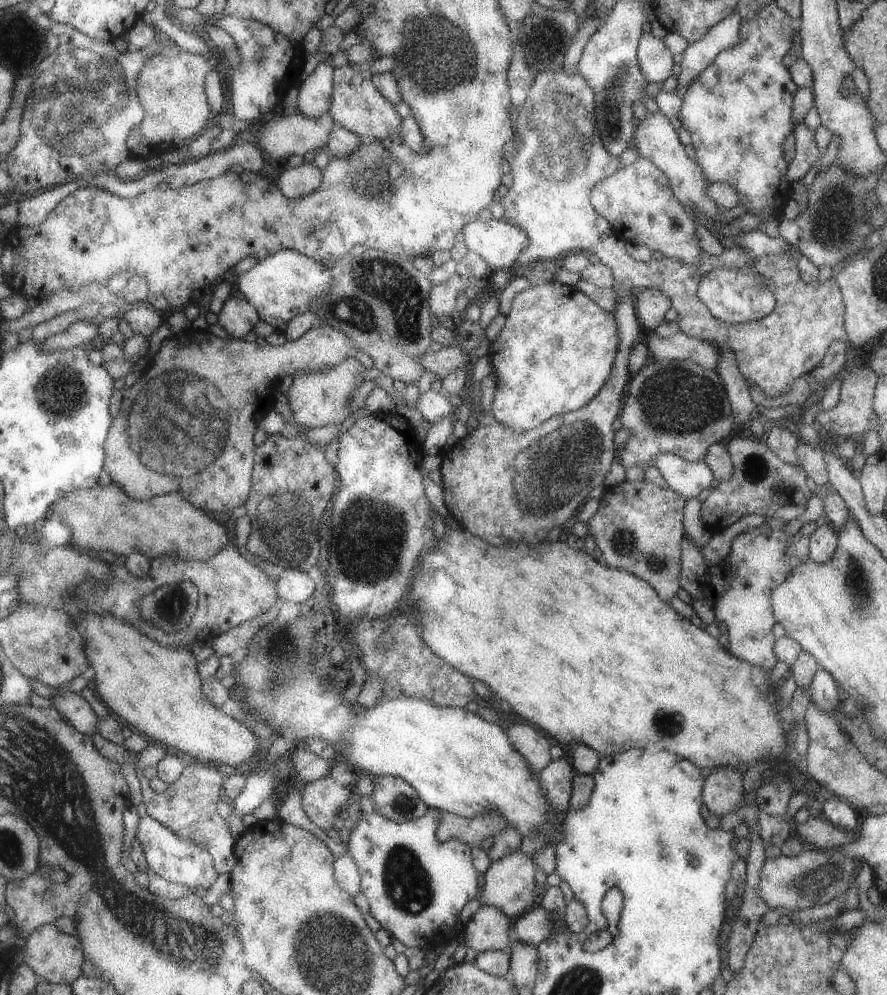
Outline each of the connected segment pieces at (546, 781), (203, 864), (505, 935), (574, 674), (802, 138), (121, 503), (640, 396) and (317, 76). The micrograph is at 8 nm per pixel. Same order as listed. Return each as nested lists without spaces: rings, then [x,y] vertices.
[[[563,756],[552,759],[548,766],[545,766],[538,774],[543,793],[557,812],[561,824],[565,812],[569,809],[574,776],[575,770],[570,767],[568,760]]]
[[[146,815],[139,819],[136,838],[140,839],[143,844],[149,866],[154,872],[166,880],[182,883],[192,888],[211,888],[219,872],[215,856],[212,856],[206,847],[187,841],[153,816]]]
[[[481,905],[478,912],[468,921],[463,933],[467,947],[474,948],[478,953],[502,950],[511,943],[510,919],[492,905]]]
[[[450,528],[446,538],[442,540],[440,548],[436,552],[428,552],[424,556],[422,568],[416,574],[414,580],[414,596],[418,602],[422,602],[424,614],[424,636],[428,636],[428,644],[436,648],[440,658],[448,660],[454,668],[460,672],[478,678],[484,682],[498,698],[510,702],[510,706],[528,722],[532,722],[556,741],[564,744],[570,742],[582,743],[593,748],[600,757],[616,754],[622,750],[634,748],[646,748],[646,746],[658,746],[660,750],[670,750],[692,764],[700,768],[718,768],[734,766],[742,772],[749,766],[759,761],[765,761],[766,768],[771,771],[780,767],[784,771],[791,759],[796,758],[792,748],[792,740],[786,742],[784,728],[780,724],[778,709],[770,706],[771,694],[777,695],[778,688],[771,688],[769,672],[754,666],[749,662],[738,660],[738,657],[730,656],[716,638],[712,638],[704,629],[700,630],[690,620],[678,614],[669,603],[665,603],[658,593],[645,581],[632,573],[624,572],[624,569],[608,568],[600,562],[596,562],[586,552],[574,550],[566,546],[564,542],[540,542],[540,544],[506,544],[506,546],[490,546],[478,536],[472,538],[470,532],[460,528]]]
[[[804,121],[797,122],[794,125],[793,133],[795,154],[792,161],[787,163],[787,172],[792,177],[807,173],[810,166],[821,156],[814,140],[815,131],[808,128]]]
[[[112,481],[108,486],[95,484],[94,487],[90,488],[80,487],[77,489],[73,489],[67,495],[59,498],[55,502],[54,506],[50,508],[50,510],[52,514],[49,517],[62,521],[63,523],[68,523],[73,528],[74,534],[72,543],[74,544],[74,546],[80,548],[80,550],[87,549],[90,553],[97,551],[106,551],[113,553],[116,552],[118,556],[129,557],[130,555],[132,555],[132,552],[134,552],[134,554],[138,552],[144,552],[146,556],[152,556],[152,558],[160,558],[160,556],[168,556],[168,554],[172,554],[172,556],[178,556],[178,559],[207,561],[210,559],[214,559],[216,555],[219,555],[220,552],[228,548],[228,546],[234,540],[234,528],[230,526],[232,522],[229,519],[223,519],[220,516],[207,513],[204,509],[197,507],[191,500],[184,498],[182,494],[165,494],[156,496],[156,498],[148,500],[134,500],[134,498],[130,498],[129,494],[126,494],[124,487],[116,481]]]
[[[687,360],[654,361],[643,366],[627,384],[620,420],[631,435],[626,446],[616,454],[625,468],[637,465],[648,468],[656,455],[670,453],[689,461],[703,460],[708,447],[726,440],[734,430],[734,417],[722,379],[714,369],[705,369],[698,363]]]
[[[320,62],[305,80],[298,98],[298,107],[309,117],[320,118],[331,112],[335,98],[335,68]]]

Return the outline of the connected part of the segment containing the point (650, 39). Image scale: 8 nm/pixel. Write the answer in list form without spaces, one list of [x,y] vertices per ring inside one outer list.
[[[644,33],[637,48],[637,63],[647,82],[663,82],[674,70],[674,55],[665,45],[663,39],[658,39],[650,33]]]

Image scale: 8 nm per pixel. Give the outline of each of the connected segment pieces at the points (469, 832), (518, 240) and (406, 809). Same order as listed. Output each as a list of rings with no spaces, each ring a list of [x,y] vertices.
[[[443,811],[436,836],[444,843],[452,839],[462,839],[474,846],[486,838],[499,835],[506,829],[506,823],[504,816],[494,812],[471,819]]]
[[[490,216],[468,223],[462,239],[469,251],[480,254],[492,272],[510,269],[528,244],[527,234],[512,222]]]
[[[392,775],[375,779],[372,798],[375,800],[376,811],[401,823],[420,818],[432,809],[413,784]]]

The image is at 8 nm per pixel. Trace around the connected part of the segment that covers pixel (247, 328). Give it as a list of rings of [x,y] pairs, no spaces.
[[[229,297],[219,314],[219,324],[230,334],[246,338],[260,324],[261,314],[248,299]]]

